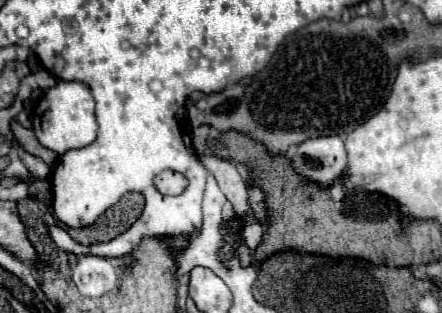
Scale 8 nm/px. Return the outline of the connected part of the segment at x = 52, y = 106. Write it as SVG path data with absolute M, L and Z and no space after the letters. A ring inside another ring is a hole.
M58 81L52 89L46 91L46 95L38 102L34 108L32 118L32 128L46 149L64 155L70 149L82 149L90 145L96 139L96 115L94 115L94 97L90 89L84 83L78 81Z

